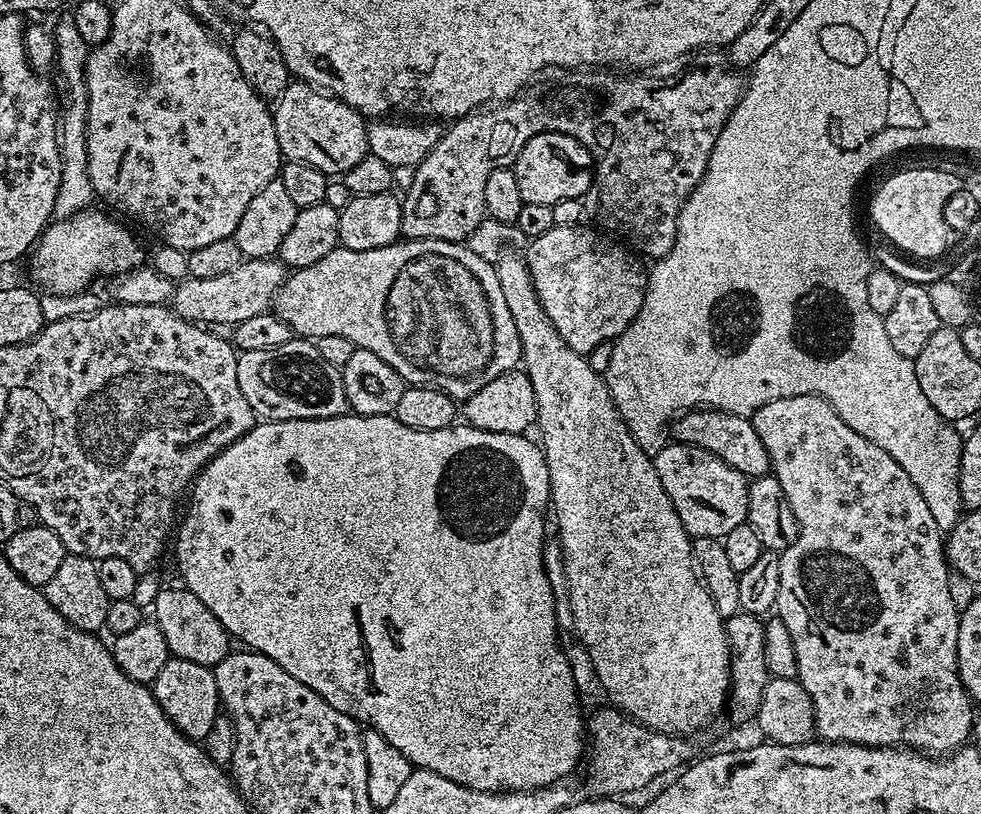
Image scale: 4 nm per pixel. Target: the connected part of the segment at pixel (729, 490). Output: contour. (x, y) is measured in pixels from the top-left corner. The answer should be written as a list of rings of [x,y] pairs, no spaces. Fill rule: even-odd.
[[[668,442],[655,453],[654,463],[658,470],[658,478],[662,478],[662,486],[674,502],[674,510],[678,510],[678,518],[682,518],[682,526],[688,531],[689,537],[723,538],[726,534],[730,534],[730,530],[734,530],[734,526],[747,521],[749,477],[742,475],[736,468],[731,468],[706,449],[695,448],[693,444]]]

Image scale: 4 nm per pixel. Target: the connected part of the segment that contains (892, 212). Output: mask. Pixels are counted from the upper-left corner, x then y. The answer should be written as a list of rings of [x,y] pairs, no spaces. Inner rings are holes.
[[[908,168],[905,172],[896,172],[877,190],[872,200],[872,220],[877,230],[902,251],[912,256],[940,256],[948,248],[948,220],[944,217],[944,211],[952,195],[956,191],[959,193],[961,188],[961,177],[956,177],[944,168]]]

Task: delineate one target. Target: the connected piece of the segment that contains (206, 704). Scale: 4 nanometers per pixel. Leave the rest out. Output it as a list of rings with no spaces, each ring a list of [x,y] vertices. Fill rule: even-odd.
[[[172,656],[150,687],[158,706],[162,706],[166,718],[174,722],[176,729],[190,740],[203,742],[206,734],[210,734],[210,726],[214,726],[222,712],[215,671],[198,662],[186,662],[186,658]]]

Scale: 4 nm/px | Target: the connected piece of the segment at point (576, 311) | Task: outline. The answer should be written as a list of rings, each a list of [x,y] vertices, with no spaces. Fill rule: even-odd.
[[[556,226],[546,230],[546,234],[527,241],[528,249],[523,249],[522,255],[532,275],[534,290],[566,346],[575,352],[592,354],[595,348],[615,341],[634,322],[646,294],[648,272],[623,243],[609,238],[603,231],[584,227]]]

